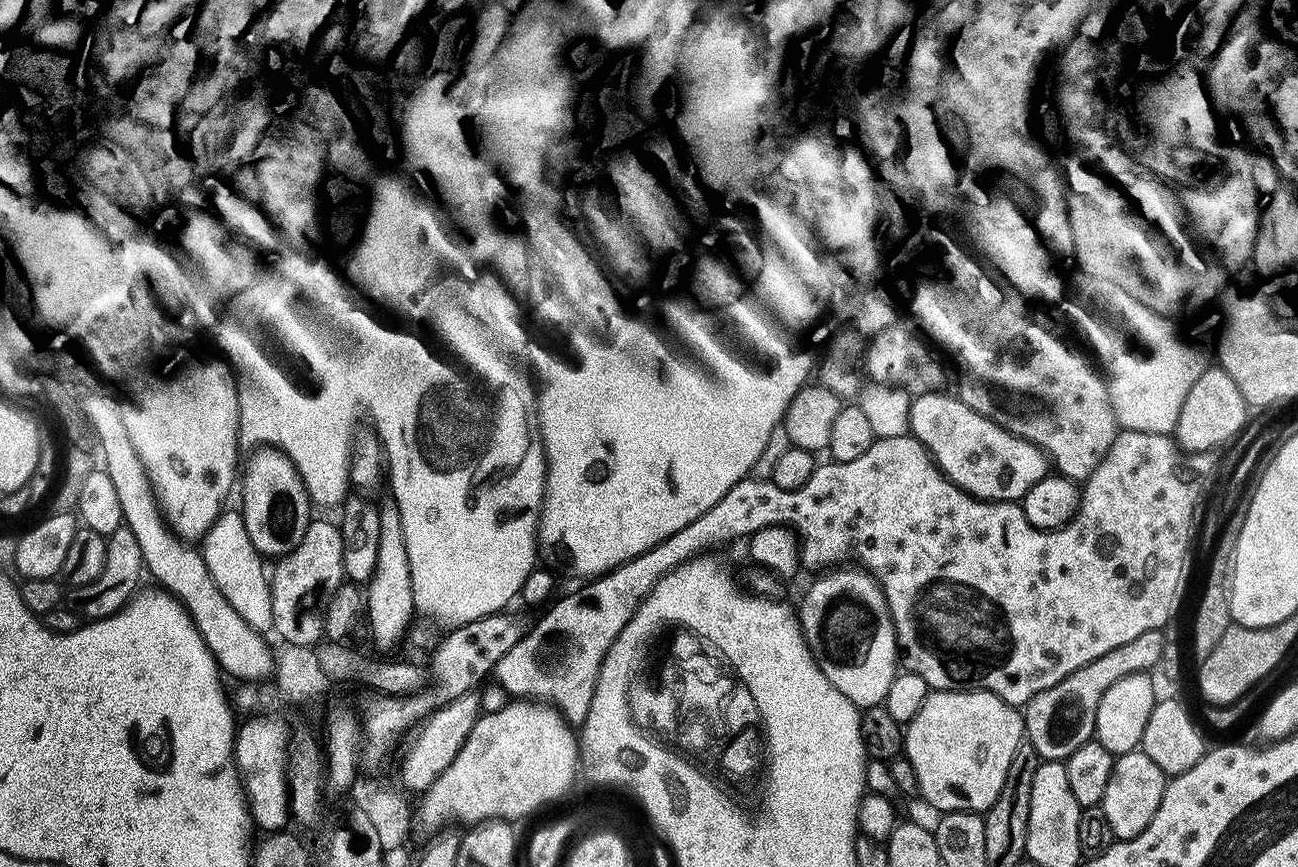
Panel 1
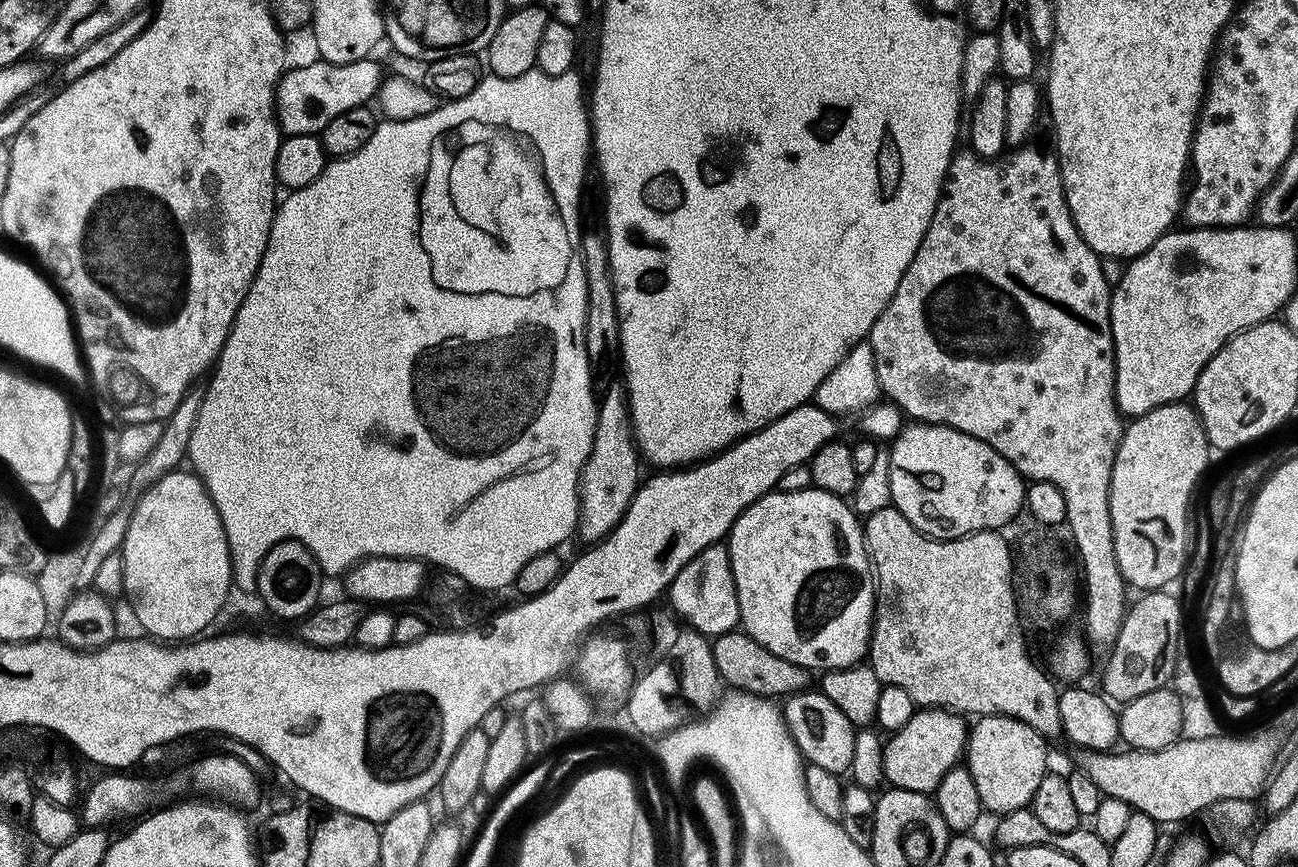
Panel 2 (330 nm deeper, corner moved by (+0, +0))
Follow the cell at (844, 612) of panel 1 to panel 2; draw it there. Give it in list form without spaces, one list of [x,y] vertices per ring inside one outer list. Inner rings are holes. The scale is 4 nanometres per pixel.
[[[807,488],[801,492],[781,492],[773,490],[758,498],[734,522],[728,531],[726,547],[730,554],[730,566],[734,574],[734,586],[738,590],[738,606],[740,607],[740,624],[743,631],[753,636],[766,650],[778,654],[778,658],[786,658],[798,666],[809,670],[831,670],[833,668],[853,668],[868,655],[868,644],[872,641],[872,621],[876,614],[876,577],[872,559],[864,547],[864,529],[859,515],[850,507],[843,496],[835,496],[823,492],[821,488]]]

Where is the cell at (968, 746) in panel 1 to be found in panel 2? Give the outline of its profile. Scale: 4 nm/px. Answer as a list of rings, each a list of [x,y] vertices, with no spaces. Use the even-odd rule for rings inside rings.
[[[947,708],[917,710],[897,732],[887,737],[884,745],[884,779],[891,787],[935,793],[942,778],[961,763],[968,746],[969,725],[963,715]]]

